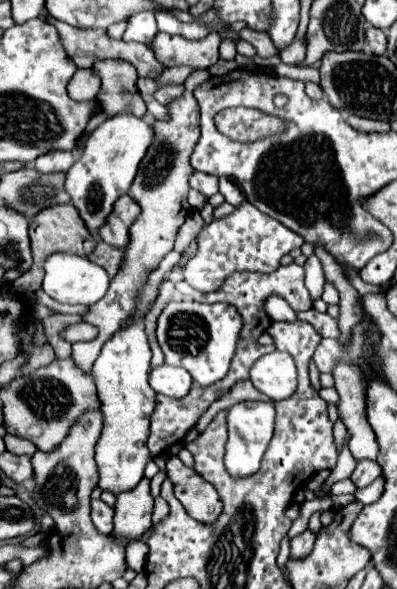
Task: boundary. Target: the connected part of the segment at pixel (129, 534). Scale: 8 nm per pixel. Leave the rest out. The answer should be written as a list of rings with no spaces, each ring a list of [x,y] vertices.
[[[142,478],[132,492],[124,492],[116,500],[114,536],[128,542],[142,536],[152,526],[152,508],[154,500],[150,496],[150,480]]]

